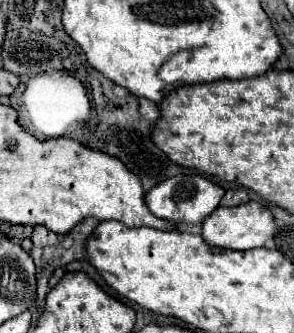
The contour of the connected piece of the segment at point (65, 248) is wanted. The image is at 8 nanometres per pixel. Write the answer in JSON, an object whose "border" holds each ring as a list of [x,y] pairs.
{"border":[[[89,217],[89,219],[83,219],[67,235],[57,235],[41,225],[35,227],[35,231],[31,235],[33,249],[29,251],[29,255],[37,267],[37,307],[41,307],[45,301],[45,295],[49,291],[47,281],[49,281],[51,273],[57,267],[63,267],[75,259],[87,257],[85,239],[89,239],[89,235],[95,231],[97,225],[99,225],[99,221]]]}

